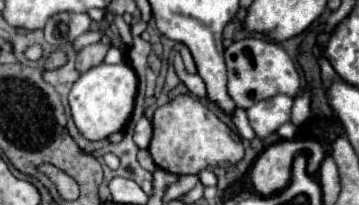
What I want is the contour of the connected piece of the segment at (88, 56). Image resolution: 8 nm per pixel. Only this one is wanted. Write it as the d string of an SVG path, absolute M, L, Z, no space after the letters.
M99 42L99 44L85 46L85 48L77 54L77 70L83 74L83 72L87 72L89 68L101 64L103 58L105 58L105 54L107 54L107 50L109 50L109 46L101 44L101 42Z

